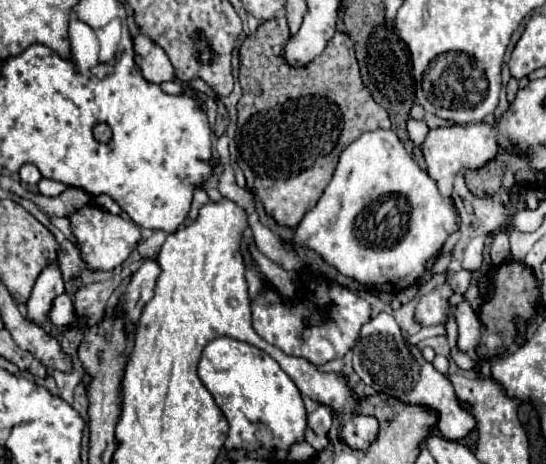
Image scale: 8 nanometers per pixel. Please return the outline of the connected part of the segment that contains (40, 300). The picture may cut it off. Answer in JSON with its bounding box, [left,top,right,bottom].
[26,261,64,325]

